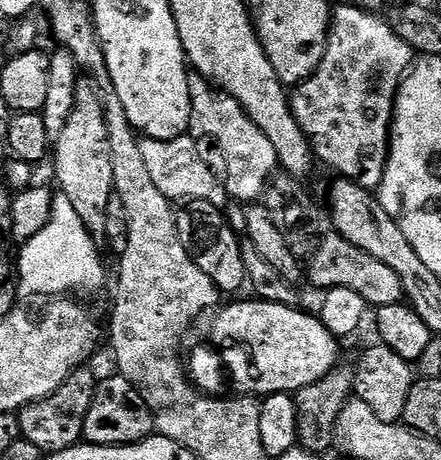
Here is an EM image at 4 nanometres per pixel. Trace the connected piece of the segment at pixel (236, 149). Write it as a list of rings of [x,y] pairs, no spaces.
[[[189,73],[188,87],[192,97],[188,129],[191,137],[197,140],[203,139],[202,136],[205,134],[206,137],[216,141],[216,146],[224,157],[222,181],[229,199],[243,204],[252,204],[263,199],[269,180],[278,170],[274,144],[270,144],[266,132],[262,132],[262,128],[258,128],[258,124],[250,120],[250,116],[244,111],[242,104],[238,104],[238,100],[234,100],[229,94],[213,86],[199,73]]]

